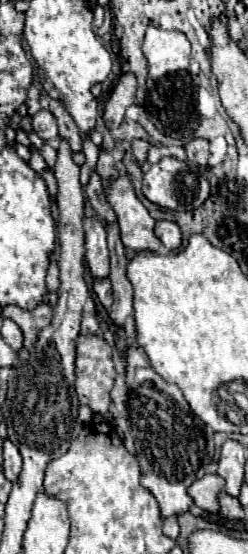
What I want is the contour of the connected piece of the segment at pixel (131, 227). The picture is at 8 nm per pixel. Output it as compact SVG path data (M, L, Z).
M128 174L110 178L106 200L116 214L120 236L128 250L160 250L162 242L154 236L154 220L150 218L144 204L136 198Z

